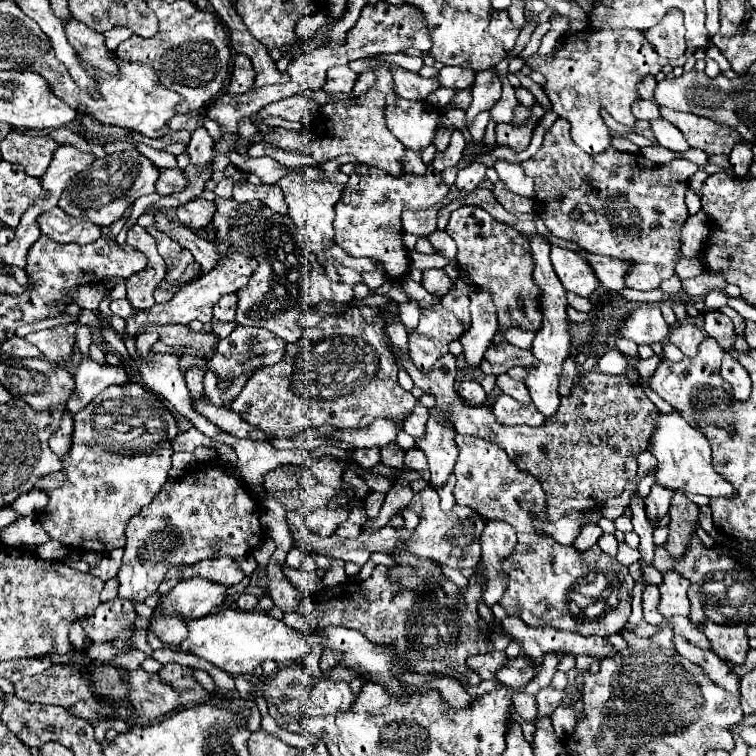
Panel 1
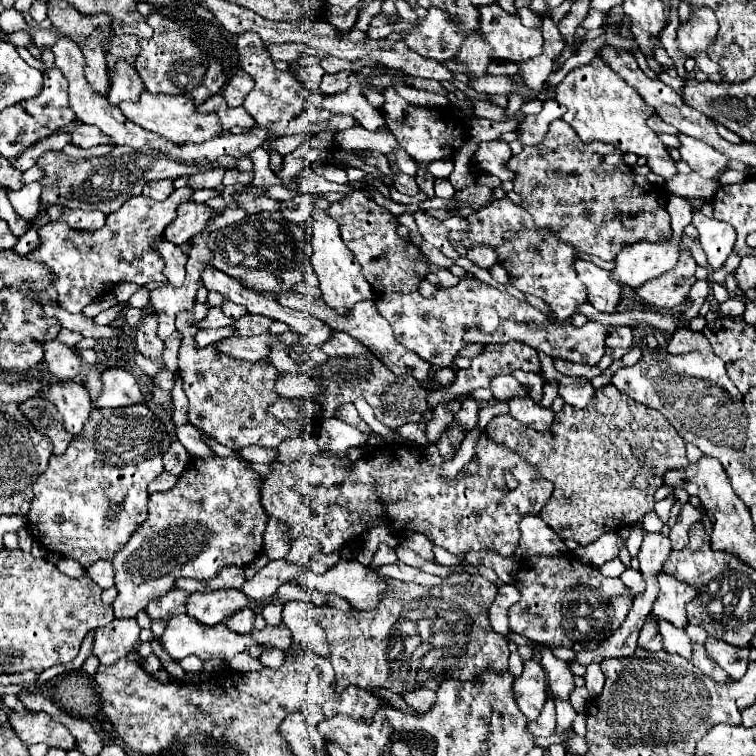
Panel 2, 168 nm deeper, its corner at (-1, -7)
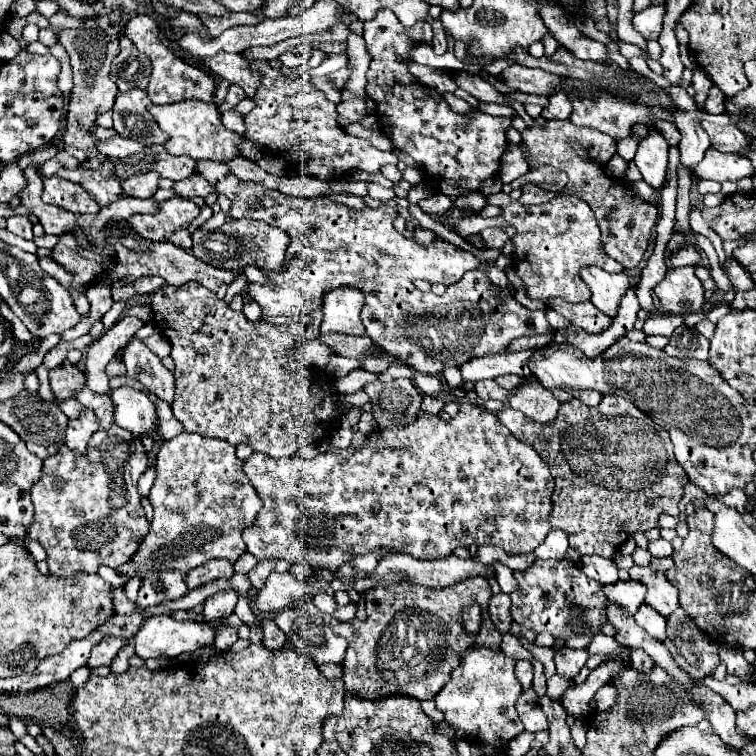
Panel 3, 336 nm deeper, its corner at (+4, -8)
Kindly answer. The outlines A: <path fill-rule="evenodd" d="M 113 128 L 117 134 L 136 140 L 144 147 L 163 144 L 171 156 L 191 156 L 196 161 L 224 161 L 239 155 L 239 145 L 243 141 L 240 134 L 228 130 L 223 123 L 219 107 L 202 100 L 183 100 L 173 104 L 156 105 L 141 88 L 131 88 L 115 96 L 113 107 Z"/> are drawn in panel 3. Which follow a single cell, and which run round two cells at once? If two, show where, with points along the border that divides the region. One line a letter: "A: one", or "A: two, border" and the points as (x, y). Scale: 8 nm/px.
A: two, border (152, 103), (146, 110), (166, 136), (163, 145)

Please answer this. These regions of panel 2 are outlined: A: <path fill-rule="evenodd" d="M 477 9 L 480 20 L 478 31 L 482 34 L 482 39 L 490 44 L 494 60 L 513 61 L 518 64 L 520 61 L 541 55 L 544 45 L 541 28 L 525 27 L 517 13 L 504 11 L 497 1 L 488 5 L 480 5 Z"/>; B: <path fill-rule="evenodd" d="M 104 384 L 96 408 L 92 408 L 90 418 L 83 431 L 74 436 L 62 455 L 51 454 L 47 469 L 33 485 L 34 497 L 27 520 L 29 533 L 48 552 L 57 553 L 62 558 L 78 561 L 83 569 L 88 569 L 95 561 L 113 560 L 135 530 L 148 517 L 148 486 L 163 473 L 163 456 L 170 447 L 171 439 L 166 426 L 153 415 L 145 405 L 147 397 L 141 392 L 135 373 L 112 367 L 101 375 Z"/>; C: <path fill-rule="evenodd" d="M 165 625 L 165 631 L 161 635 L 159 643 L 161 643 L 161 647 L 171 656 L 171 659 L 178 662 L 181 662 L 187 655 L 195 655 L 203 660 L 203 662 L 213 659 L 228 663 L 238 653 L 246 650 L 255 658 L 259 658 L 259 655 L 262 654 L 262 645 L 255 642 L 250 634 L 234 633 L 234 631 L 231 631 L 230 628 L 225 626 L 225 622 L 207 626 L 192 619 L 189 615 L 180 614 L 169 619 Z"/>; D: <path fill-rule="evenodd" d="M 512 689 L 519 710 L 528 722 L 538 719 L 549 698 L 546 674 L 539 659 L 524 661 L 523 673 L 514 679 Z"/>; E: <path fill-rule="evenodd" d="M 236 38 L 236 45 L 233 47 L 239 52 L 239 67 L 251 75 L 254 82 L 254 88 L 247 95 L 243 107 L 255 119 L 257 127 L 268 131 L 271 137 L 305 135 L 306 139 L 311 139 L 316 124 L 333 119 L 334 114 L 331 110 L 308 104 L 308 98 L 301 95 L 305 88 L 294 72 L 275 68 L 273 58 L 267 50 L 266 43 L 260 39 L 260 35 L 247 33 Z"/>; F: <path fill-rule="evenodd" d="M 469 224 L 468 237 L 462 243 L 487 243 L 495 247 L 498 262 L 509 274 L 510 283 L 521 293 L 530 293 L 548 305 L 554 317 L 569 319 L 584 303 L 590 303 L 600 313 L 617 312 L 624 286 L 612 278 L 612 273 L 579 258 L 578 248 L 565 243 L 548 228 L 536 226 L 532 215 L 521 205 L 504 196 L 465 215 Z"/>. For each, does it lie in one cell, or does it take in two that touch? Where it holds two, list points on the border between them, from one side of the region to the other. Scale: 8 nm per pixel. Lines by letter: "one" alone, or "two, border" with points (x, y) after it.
A: one
B: two, border (144, 403), (118, 407), (97, 407)
C: one
D: one
E: one
F: two, border (579, 259), (574, 262), (573, 268), (576, 276), (587, 291), (588, 301)

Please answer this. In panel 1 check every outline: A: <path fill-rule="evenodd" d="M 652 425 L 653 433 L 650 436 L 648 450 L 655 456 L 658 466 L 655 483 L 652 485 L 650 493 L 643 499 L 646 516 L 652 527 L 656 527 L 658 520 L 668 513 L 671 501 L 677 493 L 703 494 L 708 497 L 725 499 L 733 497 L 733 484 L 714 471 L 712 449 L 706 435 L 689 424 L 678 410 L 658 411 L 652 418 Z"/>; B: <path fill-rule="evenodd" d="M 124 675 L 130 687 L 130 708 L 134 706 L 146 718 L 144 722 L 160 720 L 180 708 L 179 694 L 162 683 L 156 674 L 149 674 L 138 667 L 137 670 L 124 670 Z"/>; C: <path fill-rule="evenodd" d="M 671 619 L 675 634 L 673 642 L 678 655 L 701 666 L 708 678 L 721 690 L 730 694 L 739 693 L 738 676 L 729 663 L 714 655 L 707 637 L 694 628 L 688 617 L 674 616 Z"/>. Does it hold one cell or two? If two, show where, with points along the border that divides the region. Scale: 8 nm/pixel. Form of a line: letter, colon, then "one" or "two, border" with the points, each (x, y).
A: two, border (654, 483), (671, 487), (677, 492)
B: one
C: two, border (675, 635), (681, 635), (693, 645), (709, 649)

